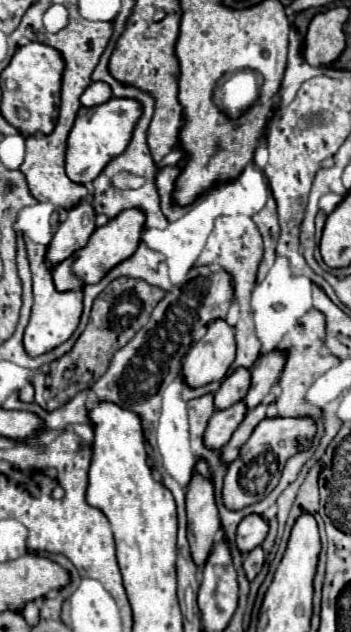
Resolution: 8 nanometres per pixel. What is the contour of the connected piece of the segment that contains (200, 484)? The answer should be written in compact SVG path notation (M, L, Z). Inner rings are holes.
M192 475L186 493L186 513L188 513L188 543L192 559L202 567L212 553L214 541L220 537L218 507L214 499L214 487L206 479Z

